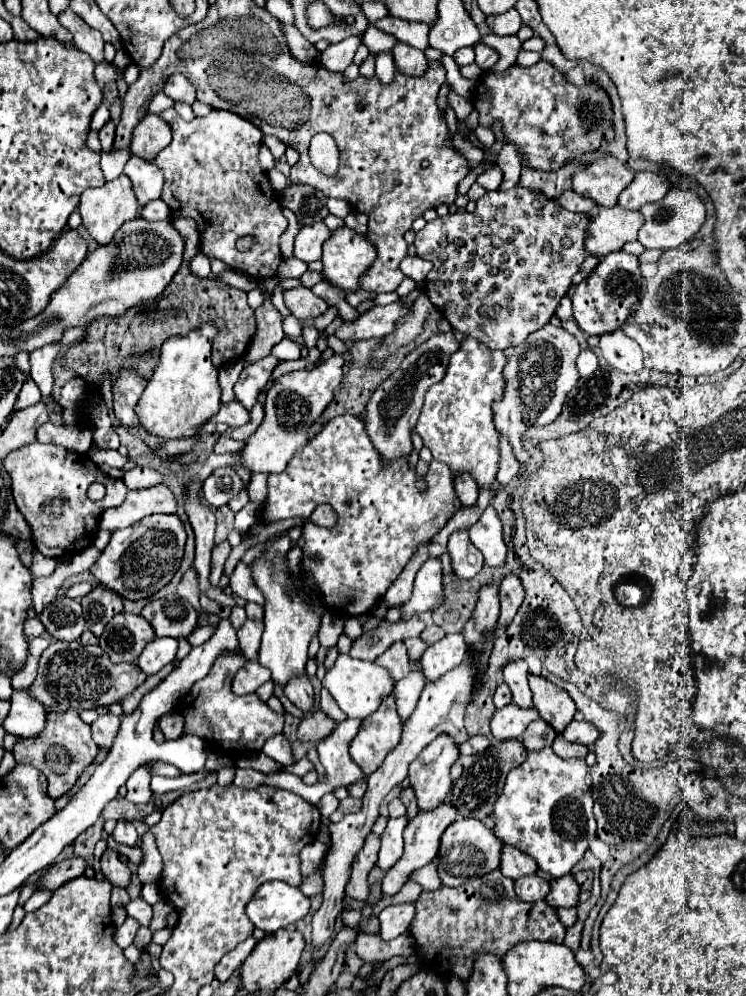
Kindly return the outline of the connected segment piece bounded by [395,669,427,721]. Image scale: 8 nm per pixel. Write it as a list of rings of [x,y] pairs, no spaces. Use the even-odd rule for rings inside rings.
[[[413,669],[407,677],[403,677],[395,683],[397,709],[399,709],[399,715],[403,721],[413,713],[417,699],[419,699],[419,693],[423,691],[425,683],[427,683],[427,679],[423,677],[423,673],[419,669]]]

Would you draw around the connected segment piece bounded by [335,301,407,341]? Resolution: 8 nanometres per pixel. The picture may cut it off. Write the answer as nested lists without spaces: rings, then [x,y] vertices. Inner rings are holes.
[[[401,303],[391,305],[375,305],[373,309],[361,313],[355,321],[343,323],[335,335],[343,341],[361,341],[361,339],[379,339],[395,329],[397,319],[407,315],[407,309],[401,307]]]

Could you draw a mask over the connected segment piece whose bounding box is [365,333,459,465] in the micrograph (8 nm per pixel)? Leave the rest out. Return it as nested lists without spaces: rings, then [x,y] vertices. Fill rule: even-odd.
[[[437,333],[423,345],[419,345],[413,353],[409,353],[401,367],[381,383],[375,393],[371,395],[371,401],[365,409],[365,429],[371,441],[375,443],[375,449],[383,457],[383,465],[389,465],[401,457],[409,457],[413,445],[411,445],[411,433],[417,425],[417,417],[423,405],[423,395],[427,389],[441,381],[447,369],[447,361],[451,353],[459,349],[459,343],[453,333]]]

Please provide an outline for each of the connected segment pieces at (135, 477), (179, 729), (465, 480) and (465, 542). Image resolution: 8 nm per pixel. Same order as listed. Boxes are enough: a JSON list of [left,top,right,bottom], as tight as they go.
[[123,467,165,489],[159,711,185,739],[455,475,477,507],[449,531,483,579]]

